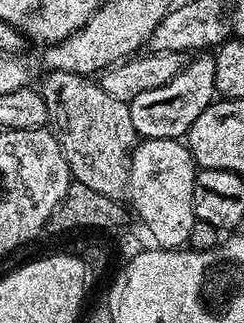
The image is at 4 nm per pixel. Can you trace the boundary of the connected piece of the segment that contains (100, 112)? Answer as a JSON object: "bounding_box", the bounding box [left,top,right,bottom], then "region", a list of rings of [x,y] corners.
{"bounding_box":[39,71,137,201],"region":[[[46,71],[39,84],[48,108],[48,123],[67,157],[72,179],[95,192],[124,201],[128,195],[130,160],[137,143],[128,102],[108,95],[100,83],[86,75]]]}

